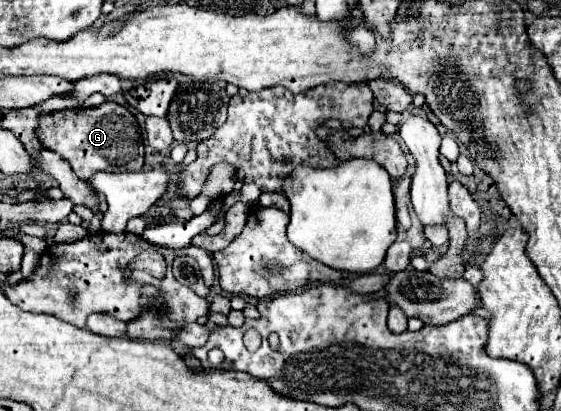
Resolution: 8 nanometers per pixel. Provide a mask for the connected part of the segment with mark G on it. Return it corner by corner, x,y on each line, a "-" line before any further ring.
105,102
99,108
45,114
39,118
39,140
43,146
61,154
71,164
77,178
85,182
89,182
95,172
137,172
145,158
137,118
115,102

